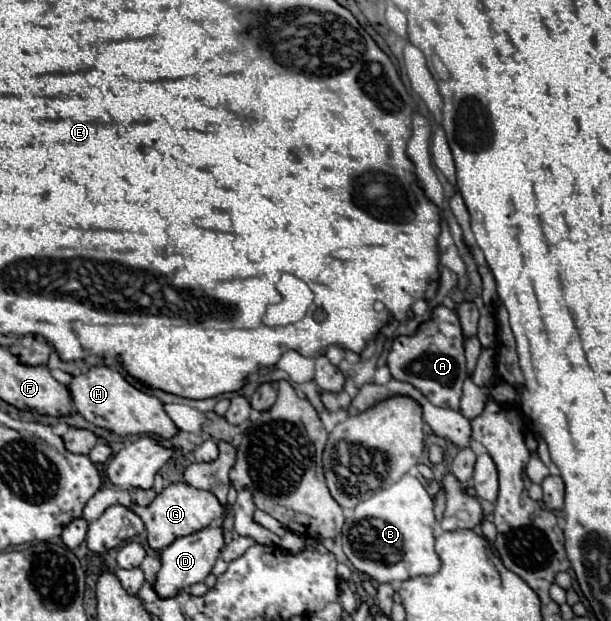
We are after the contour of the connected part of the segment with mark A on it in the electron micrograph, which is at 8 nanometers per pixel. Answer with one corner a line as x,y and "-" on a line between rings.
444,305
434,309
432,321
422,323
416,335
398,337
388,353
388,369
394,379
414,385
430,403
438,403
446,409
458,409
462,397
462,383
466,379
464,337
460,321
454,311

